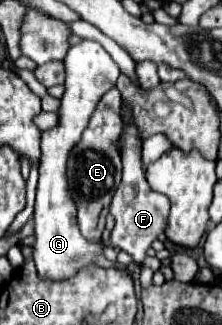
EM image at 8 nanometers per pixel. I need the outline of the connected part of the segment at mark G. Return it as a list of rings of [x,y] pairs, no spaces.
[[[82,39],[74,47],[68,49],[64,59],[66,81],[64,81],[64,97],[62,107],[58,111],[60,123],[58,127],[42,133],[42,161],[40,161],[40,179],[36,189],[36,209],[34,209],[34,263],[38,269],[38,277],[44,281],[66,281],[72,279],[84,267],[110,267],[112,263],[104,257],[104,247],[100,243],[92,243],[82,237],[76,223],[76,207],[68,193],[66,183],[66,159],[70,149],[78,143],[82,131],[90,115],[94,113],[98,99],[116,85],[120,75],[118,65],[104,51],[104,47],[92,39]]]

